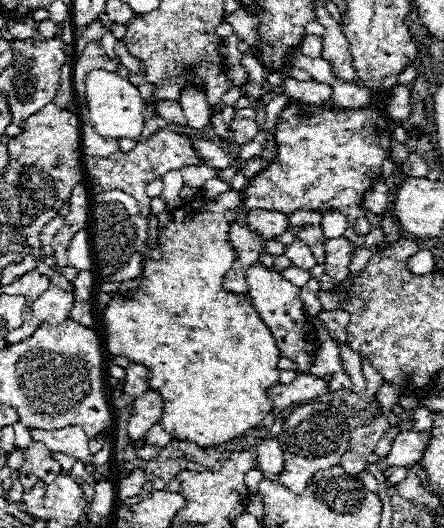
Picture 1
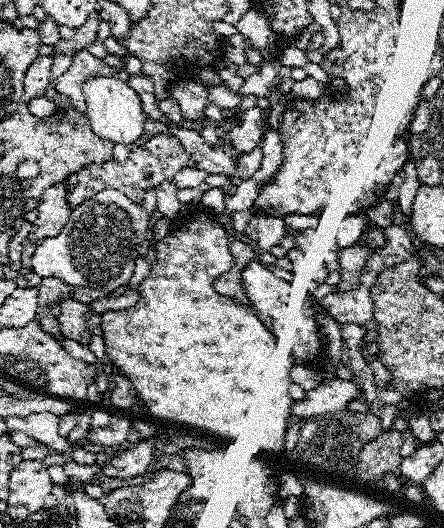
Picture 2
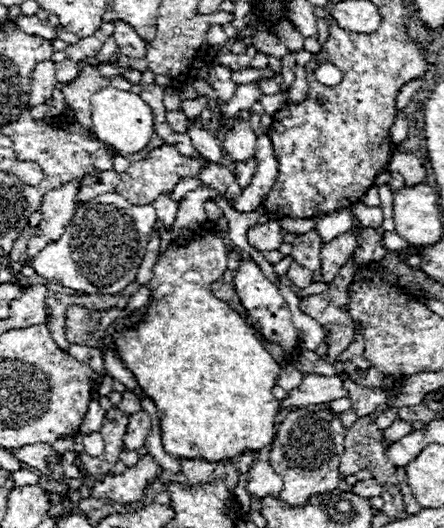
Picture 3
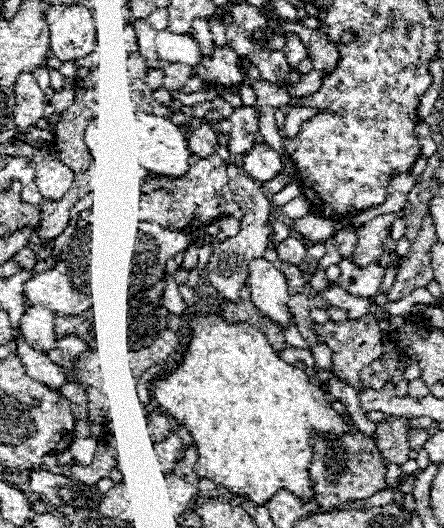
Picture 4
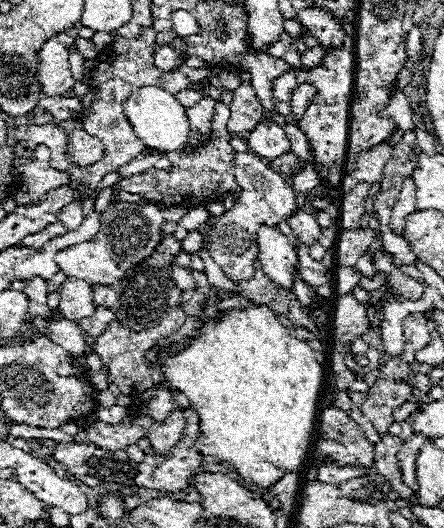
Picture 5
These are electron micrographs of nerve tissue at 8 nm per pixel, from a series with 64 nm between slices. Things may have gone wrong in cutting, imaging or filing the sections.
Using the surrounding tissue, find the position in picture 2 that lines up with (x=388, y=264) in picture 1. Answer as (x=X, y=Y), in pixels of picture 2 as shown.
(x=403, y=279)

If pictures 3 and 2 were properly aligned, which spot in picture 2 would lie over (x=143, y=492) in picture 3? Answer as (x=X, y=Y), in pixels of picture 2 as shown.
(x=155, y=461)

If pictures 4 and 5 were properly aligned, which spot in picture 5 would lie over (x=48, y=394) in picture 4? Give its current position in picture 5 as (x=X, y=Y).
(x=77, y=364)

